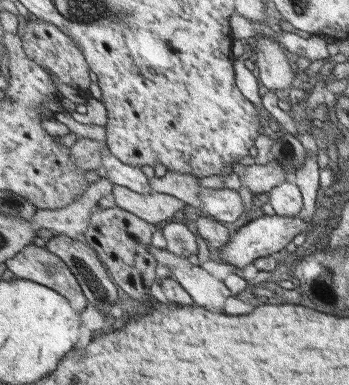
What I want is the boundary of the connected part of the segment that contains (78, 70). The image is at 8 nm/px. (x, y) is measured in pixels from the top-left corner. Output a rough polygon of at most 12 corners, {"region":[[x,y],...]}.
{"region":[[26,22],[25,53],[75,90],[92,85],[84,52],[57,25]]}

